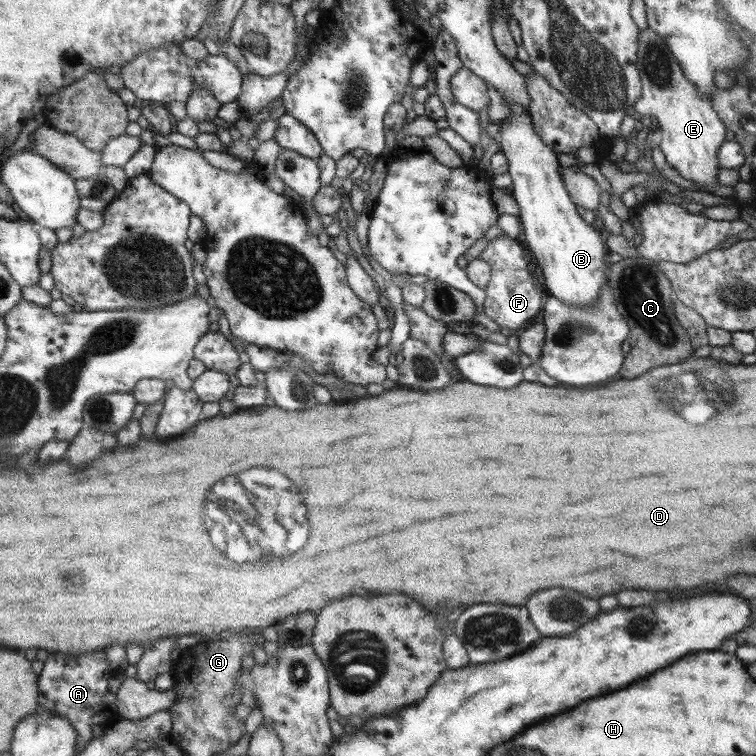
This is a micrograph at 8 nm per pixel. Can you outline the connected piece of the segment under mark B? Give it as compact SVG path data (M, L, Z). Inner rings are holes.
M508 101L507 104L510 108L510 114L506 119L499 121L498 141L501 146L500 151L508 160L507 171L513 182L509 193L519 206L519 219L524 228L524 240L536 258L538 266L542 268L545 285L552 297L576 306L594 304L598 300L601 286L608 281L605 268L607 246L604 246L600 232L596 232L592 226L588 226L582 220L582 216L576 212L575 202L573 198L570 198L571 194L563 181L557 152L538 136L529 109L512 101Z

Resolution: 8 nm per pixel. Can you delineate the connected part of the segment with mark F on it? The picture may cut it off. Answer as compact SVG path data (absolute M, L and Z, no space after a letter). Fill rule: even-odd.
M507 234L496 237L490 240L479 258L487 262L491 268L491 277L485 289L485 313L505 328L507 333L538 320L544 304L542 288L534 282L528 268L528 260L524 258L524 248L518 244L518 241Z

